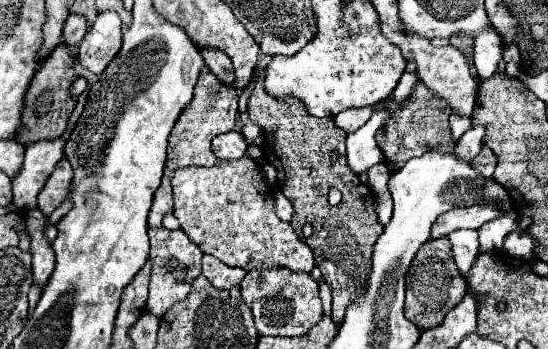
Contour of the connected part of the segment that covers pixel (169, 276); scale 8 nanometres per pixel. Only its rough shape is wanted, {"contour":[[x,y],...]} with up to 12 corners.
{"contour":[[151,228],[147,312],[189,294],[203,252],[183,230]]}

